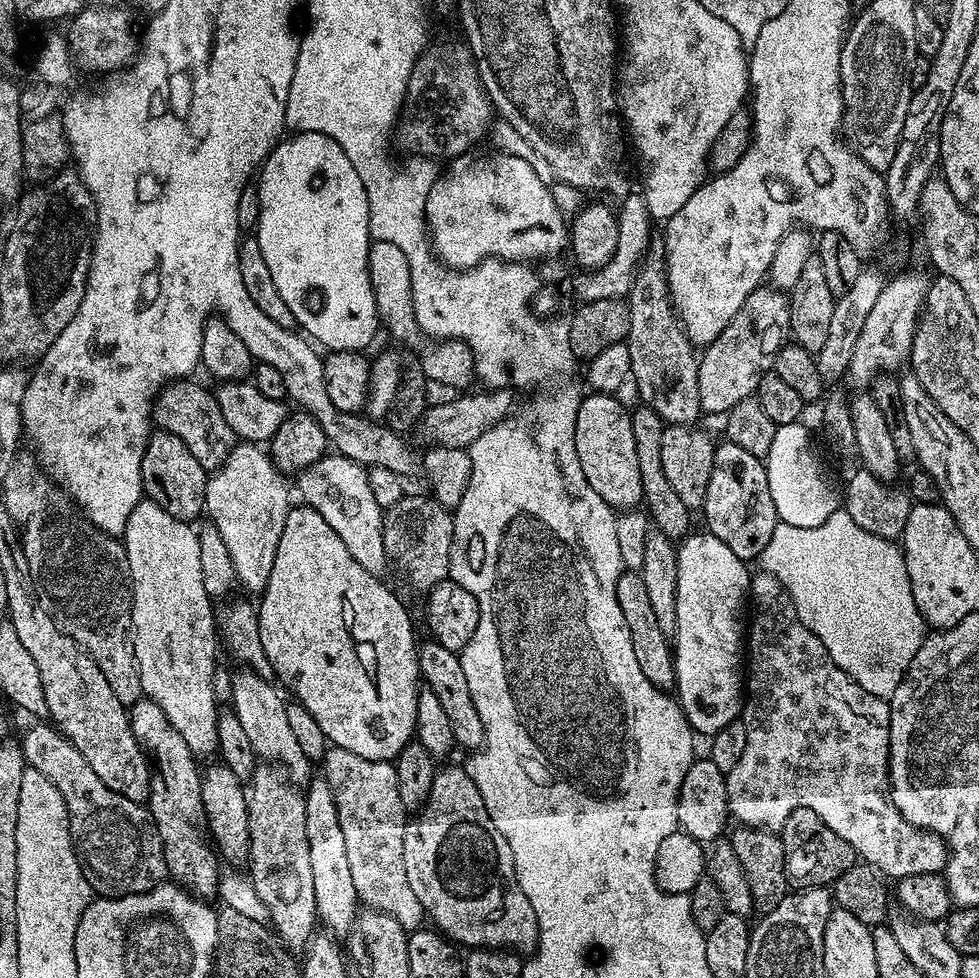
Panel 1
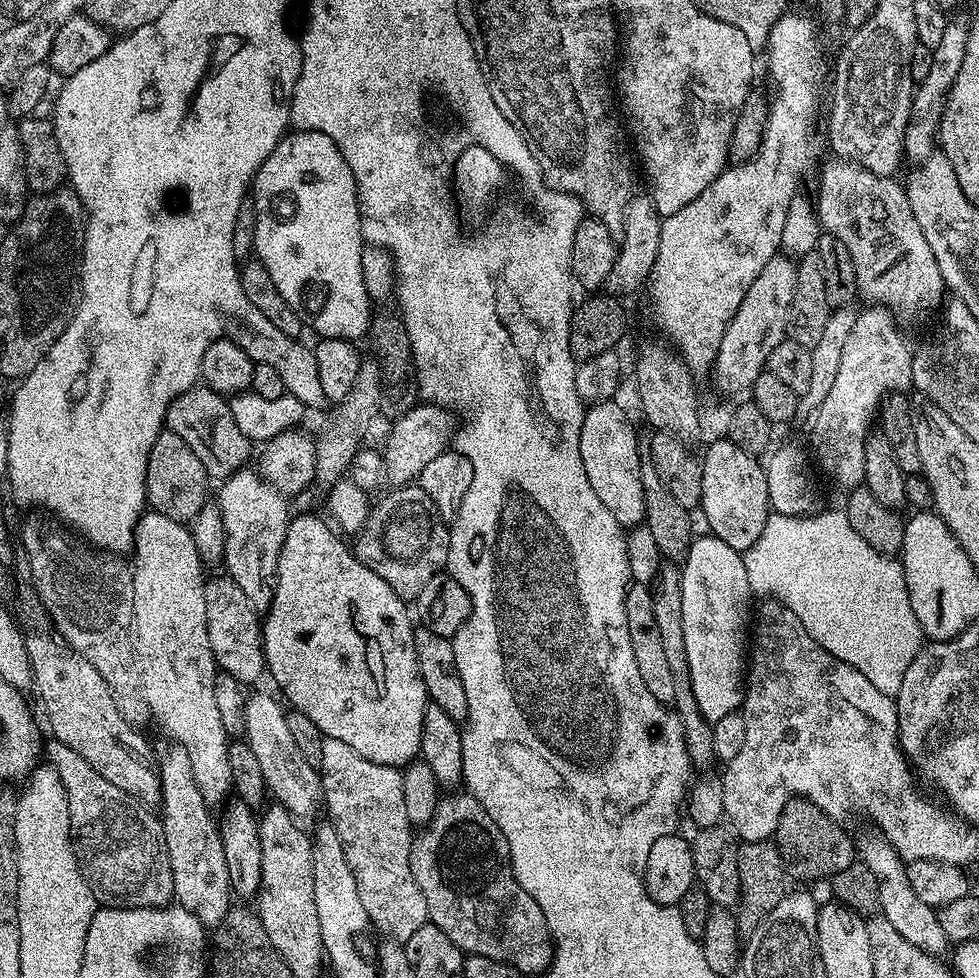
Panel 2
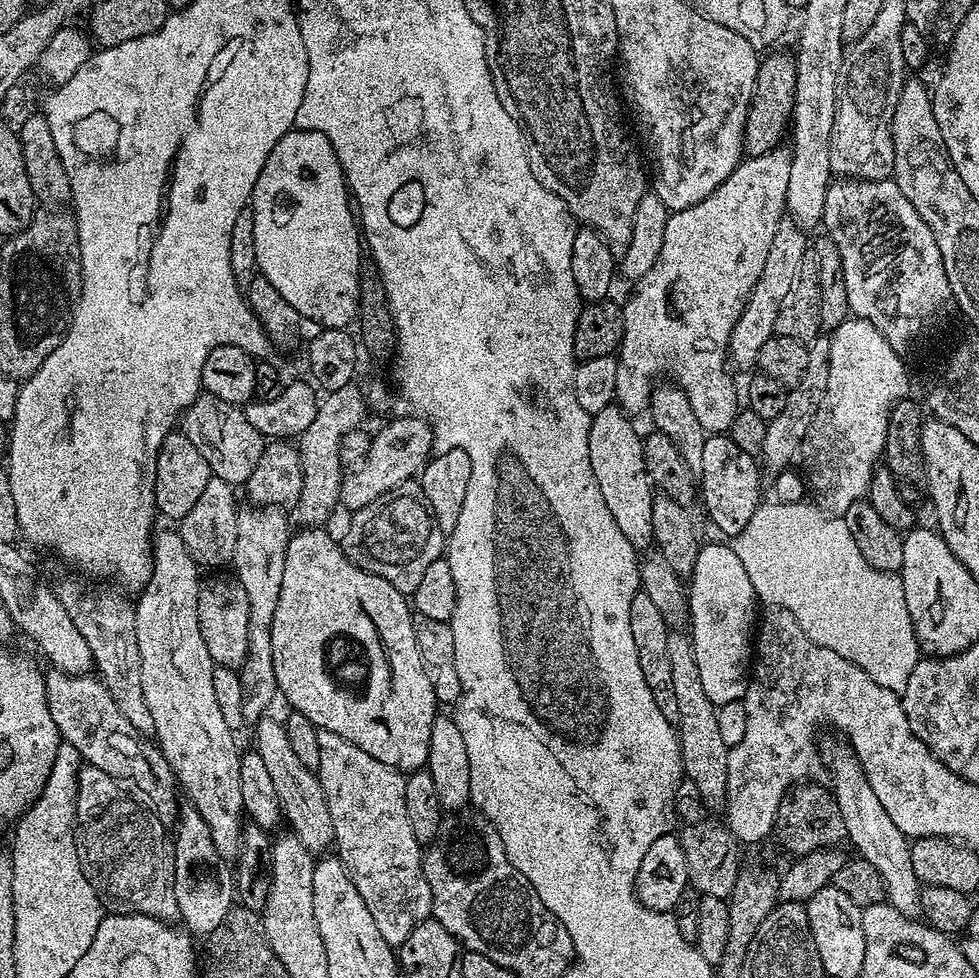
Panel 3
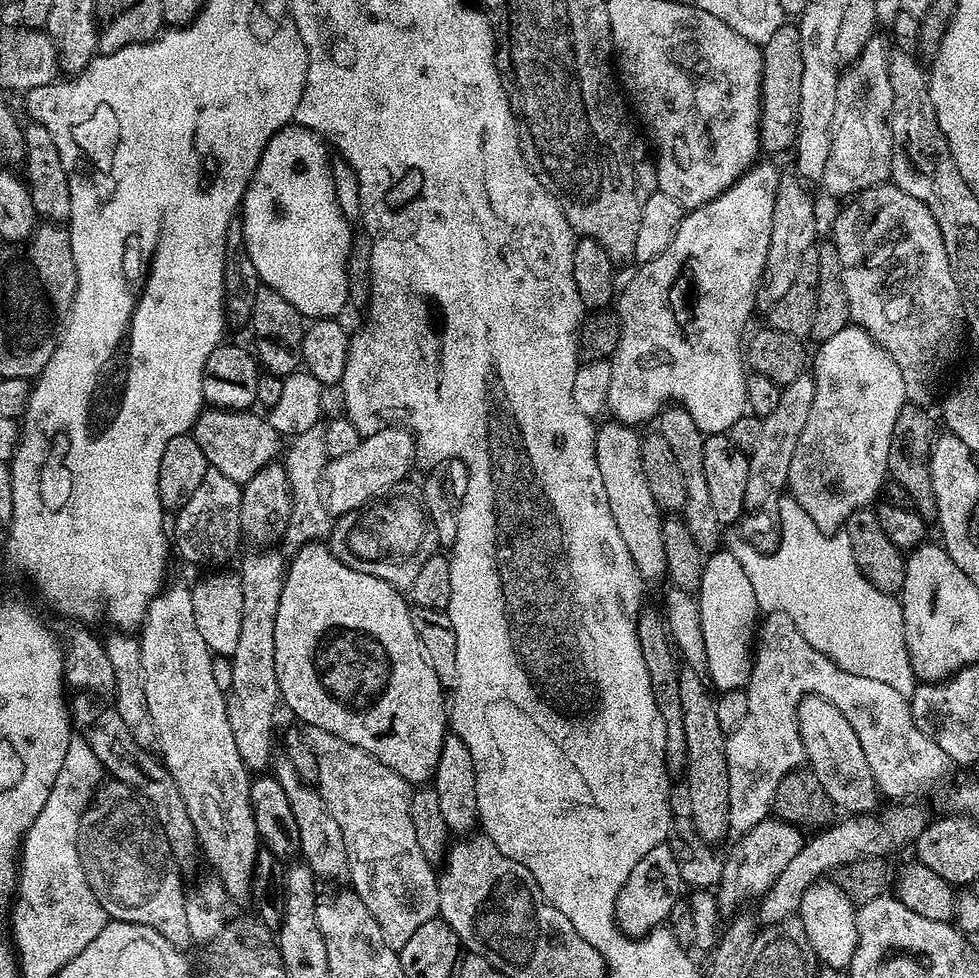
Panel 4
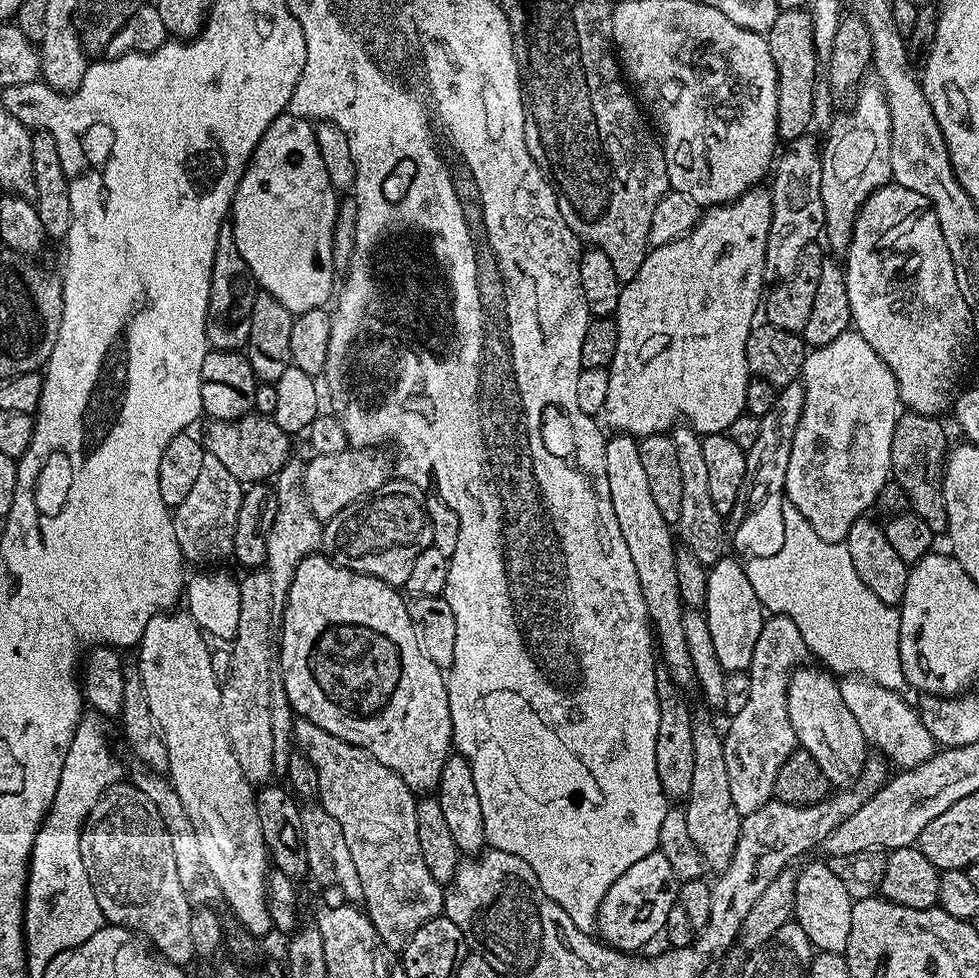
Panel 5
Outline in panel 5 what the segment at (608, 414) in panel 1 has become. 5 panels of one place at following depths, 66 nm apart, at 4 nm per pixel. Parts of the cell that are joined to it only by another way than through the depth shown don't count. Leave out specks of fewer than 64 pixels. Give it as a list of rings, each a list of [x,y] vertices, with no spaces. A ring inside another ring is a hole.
[[[612,434],[607,437],[606,478],[610,481],[610,506],[614,506],[614,518],[618,518],[618,527],[622,529],[622,538],[630,550],[634,570],[638,573],[638,586],[642,586],[642,598],[646,602],[663,667],[668,669],[670,678],[674,678],[681,690],[688,690],[688,687],[696,684],[696,675],[682,627],[686,605],[680,601],[678,590],[678,546],[674,541],[673,525],[662,518],[650,494],[650,481],[646,478],[646,469],[642,467],[637,437],[627,434]]]

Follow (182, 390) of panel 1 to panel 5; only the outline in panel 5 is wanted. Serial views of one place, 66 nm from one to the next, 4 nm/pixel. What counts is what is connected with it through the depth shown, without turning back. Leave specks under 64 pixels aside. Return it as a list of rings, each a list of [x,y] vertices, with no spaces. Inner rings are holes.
[[[249,414],[239,420],[212,420],[209,425],[202,435],[206,451],[214,454],[244,486],[271,481],[293,451],[289,433],[284,432],[275,419],[266,416]]]

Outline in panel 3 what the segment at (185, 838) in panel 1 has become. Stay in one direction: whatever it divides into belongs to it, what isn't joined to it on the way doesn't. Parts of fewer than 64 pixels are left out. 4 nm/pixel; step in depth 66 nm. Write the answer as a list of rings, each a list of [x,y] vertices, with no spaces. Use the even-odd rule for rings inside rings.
[[[187,802],[180,806],[180,814],[174,825],[174,843],[174,898],[178,902],[179,919],[184,920],[183,927],[193,937],[203,938],[211,934],[234,907],[234,872],[229,861],[218,854],[214,838],[210,838],[210,826],[206,826],[202,814],[198,814],[195,806]]]

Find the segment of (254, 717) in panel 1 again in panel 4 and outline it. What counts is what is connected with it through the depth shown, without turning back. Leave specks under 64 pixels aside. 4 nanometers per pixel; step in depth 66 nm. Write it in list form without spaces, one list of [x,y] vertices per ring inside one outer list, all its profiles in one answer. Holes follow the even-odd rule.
[[[280,758],[276,768],[274,764],[274,774],[278,778],[278,782],[282,782],[282,790],[286,790],[290,810],[294,812],[294,823],[298,826],[298,842],[300,843],[298,852],[303,863],[308,864],[317,877],[343,877],[348,870],[348,851],[342,838],[342,829],[338,826],[338,822],[334,822],[334,814],[330,814],[319,787],[298,778],[298,770],[294,770],[294,766],[290,766],[287,758]]]

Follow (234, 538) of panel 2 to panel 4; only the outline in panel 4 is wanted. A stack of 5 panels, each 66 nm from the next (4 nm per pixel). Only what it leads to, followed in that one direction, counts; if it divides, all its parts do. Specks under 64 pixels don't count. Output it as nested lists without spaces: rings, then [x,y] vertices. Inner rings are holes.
[[[252,550],[252,553],[239,561],[238,573],[242,584],[242,627],[239,628],[238,646],[231,654],[232,673],[226,680],[226,699],[230,730],[234,730],[234,743],[238,745],[238,754],[242,754],[242,762],[250,770],[264,770],[268,758],[272,754],[272,719],[276,716],[276,704],[281,703],[278,690],[278,678],[274,674],[274,618],[278,618],[278,602],[282,598],[286,556],[283,551],[264,552],[268,550]]]

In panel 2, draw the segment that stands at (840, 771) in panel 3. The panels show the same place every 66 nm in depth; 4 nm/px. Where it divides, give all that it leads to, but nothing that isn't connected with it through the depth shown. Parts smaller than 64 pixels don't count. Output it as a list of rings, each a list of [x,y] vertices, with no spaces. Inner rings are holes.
[[[876,836],[870,837],[869,840],[859,841],[858,856],[862,863],[874,873],[874,878],[878,878],[880,912],[888,919],[890,926],[894,926],[894,930],[898,930],[898,934],[906,938],[906,942],[918,946],[932,956],[943,957],[945,955],[943,952],[949,951],[950,942],[940,925],[937,909],[922,902],[918,894],[914,894],[914,886],[910,886],[905,860],[897,854],[889,840]]]

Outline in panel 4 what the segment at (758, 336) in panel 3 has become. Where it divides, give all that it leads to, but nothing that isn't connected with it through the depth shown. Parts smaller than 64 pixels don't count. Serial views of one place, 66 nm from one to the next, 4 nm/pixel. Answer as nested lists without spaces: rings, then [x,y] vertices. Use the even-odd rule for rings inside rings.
[[[781,175],[774,204],[774,226],[770,234],[770,250],[766,254],[764,278],[760,281],[760,290],[756,294],[757,305],[764,310],[771,308],[774,302],[778,302],[778,298],[782,298],[782,294],[786,294],[786,290],[790,290],[790,286],[796,284],[804,257],[813,251],[817,243],[816,208],[812,205],[812,196],[803,188],[805,185],[795,175],[793,176]]]

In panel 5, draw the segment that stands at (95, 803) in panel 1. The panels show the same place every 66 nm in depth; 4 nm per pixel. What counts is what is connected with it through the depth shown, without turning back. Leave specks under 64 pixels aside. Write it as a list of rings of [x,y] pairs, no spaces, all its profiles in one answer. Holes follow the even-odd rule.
[[[121,782],[106,789],[94,810],[90,810],[84,821],[84,829],[80,832],[80,849],[90,886],[94,886],[94,898],[98,898],[98,906],[102,906],[102,914],[108,924],[129,928],[143,938],[146,930],[164,936],[162,928],[180,928],[176,922],[190,922],[194,906],[186,898],[182,882],[178,882],[170,834],[166,834],[158,806],[154,806],[154,802],[150,802],[150,798],[146,798],[146,794],[130,782]]]

